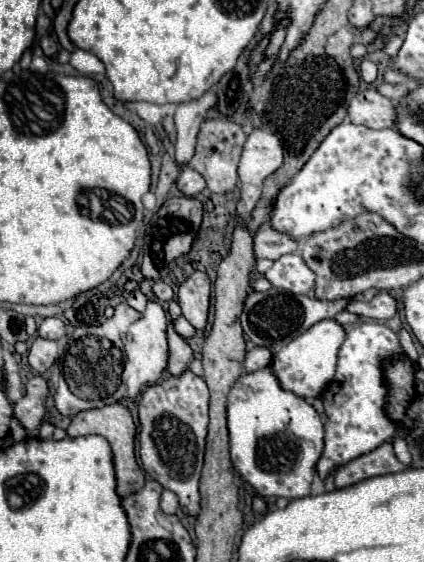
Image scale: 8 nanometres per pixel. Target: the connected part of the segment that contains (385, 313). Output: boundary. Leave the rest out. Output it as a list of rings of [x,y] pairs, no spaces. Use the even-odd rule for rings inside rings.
[[[380,292],[368,302],[352,302],[346,310],[360,314],[364,318],[376,318],[376,320],[388,320],[396,314],[396,298],[388,292]]]

